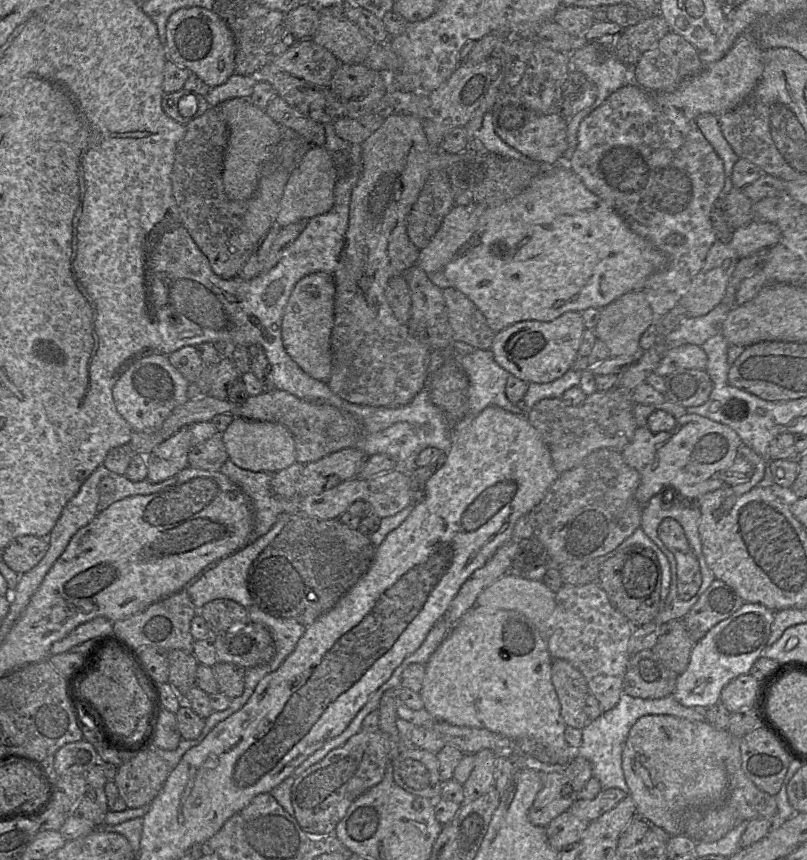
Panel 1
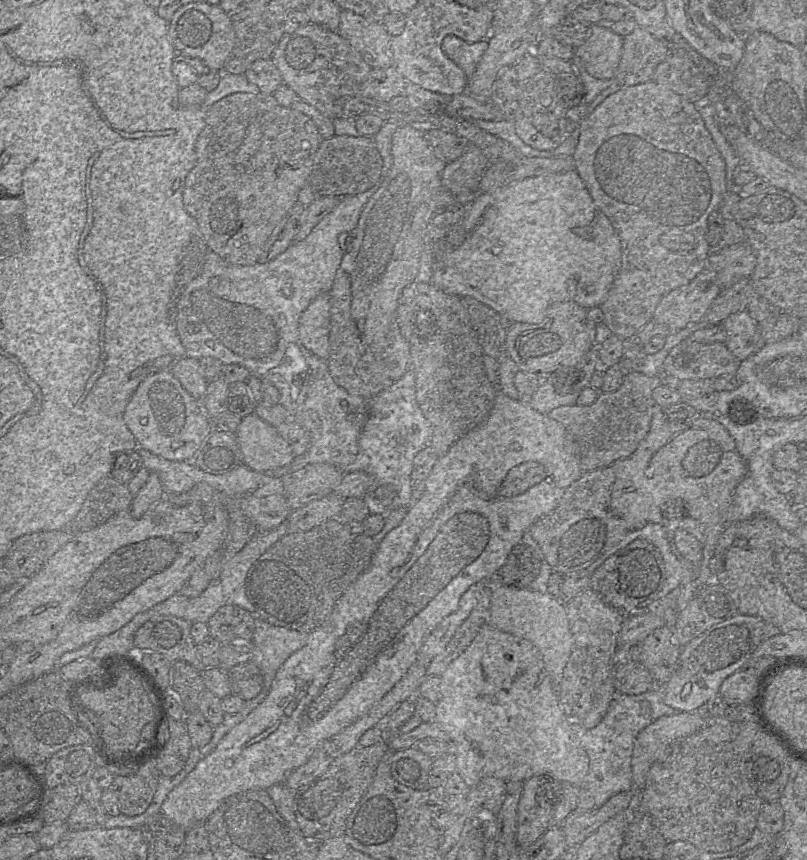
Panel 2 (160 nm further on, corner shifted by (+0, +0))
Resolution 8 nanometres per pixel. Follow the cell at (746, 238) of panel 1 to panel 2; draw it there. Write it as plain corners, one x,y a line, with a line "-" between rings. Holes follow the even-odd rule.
743,241
725,246
709,255
706,268
711,269
721,289
726,289
743,278
750,278
756,267
756,256
751,246

